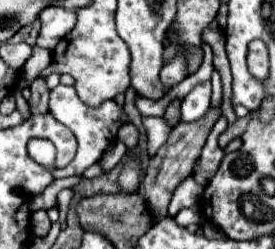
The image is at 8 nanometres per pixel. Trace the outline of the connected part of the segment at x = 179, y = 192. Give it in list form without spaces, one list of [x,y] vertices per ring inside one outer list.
[[[193,175],[185,177],[185,179],[177,185],[177,189],[175,189],[175,193],[173,193],[173,199],[171,199],[171,203],[169,203],[169,215],[175,217],[175,215],[179,213],[179,209],[183,209],[183,207],[193,207],[195,203],[199,203],[199,199],[201,199],[201,195],[203,195],[203,189],[205,189],[205,187],[203,187],[201,183],[197,183]]]

